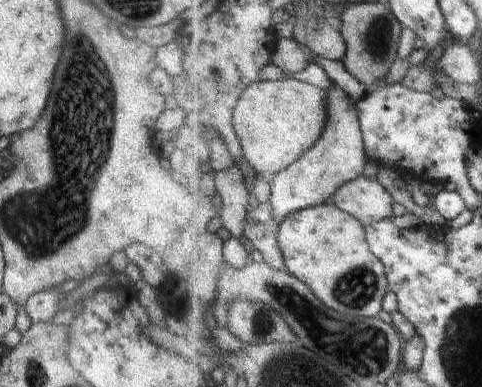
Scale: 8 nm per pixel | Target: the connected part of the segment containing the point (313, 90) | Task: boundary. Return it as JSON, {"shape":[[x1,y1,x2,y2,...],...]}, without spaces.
{"shape":[[301,76,285,81,262,80,245,90,235,109,235,126,243,143,245,158,254,170,271,181,278,173,282,173,303,158,322,138,328,123,328,105,330,105,328,90,305,82]]}

